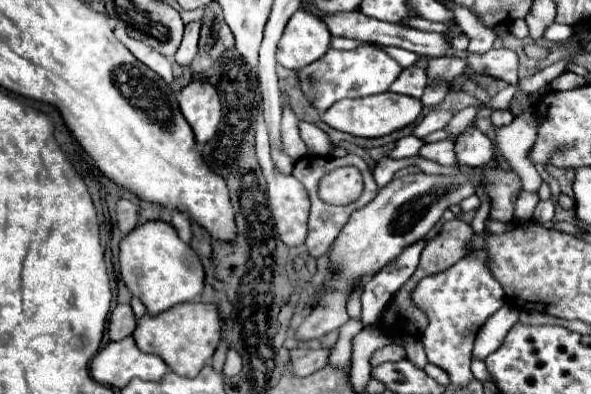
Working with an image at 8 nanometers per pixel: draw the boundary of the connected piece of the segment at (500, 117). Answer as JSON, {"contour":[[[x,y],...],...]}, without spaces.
{"contour":[[[493,110],[491,113],[491,121],[497,127],[503,127],[505,124],[510,124],[514,117],[509,110]]]}

